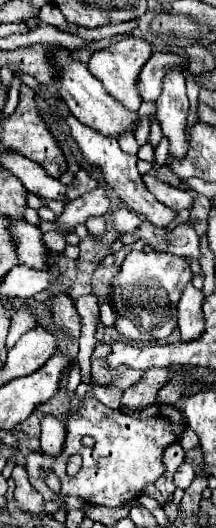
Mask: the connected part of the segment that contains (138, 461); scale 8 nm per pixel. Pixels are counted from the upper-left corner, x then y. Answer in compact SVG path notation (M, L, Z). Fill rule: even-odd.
M92 397L86 399L76 413L68 415L66 429L68 433L66 433L62 455L58 457L50 457L46 453L28 455L26 471L32 487L40 491L46 501L54 501L60 495L72 495L92 505L120 507L132 499L138 499L142 487L146 487L148 483L156 483L156 479L166 473L166 465L162 463L162 453L168 445L176 443L182 437L186 429L186 421L184 421L184 413L176 411L172 405L152 403L144 409L124 409L124 407L110 409ZM84 435L94 437L96 441L94 447L82 445ZM70 455L80 455L84 459L84 465L76 477L66 475L66 463ZM44 471L52 471L58 475L62 483L58 495L42 479Z

